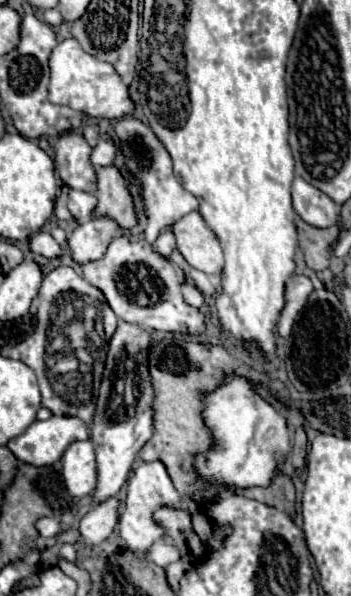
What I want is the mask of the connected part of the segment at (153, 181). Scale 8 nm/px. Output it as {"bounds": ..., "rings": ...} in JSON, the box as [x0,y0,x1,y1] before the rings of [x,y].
{"bounds":[116,116,198,242],"rings":[[[124,116],[116,124],[116,136],[120,140],[120,150],[126,156],[128,170],[134,172],[138,176],[140,184],[144,186],[142,196],[146,200],[146,214],[148,214],[148,228],[146,228],[144,236],[148,242],[154,242],[156,236],[160,234],[160,230],[170,228],[174,222],[178,222],[188,212],[198,210],[198,200],[196,200],[196,196],[192,196],[190,192],[186,192],[180,186],[178,178],[172,172],[170,154],[166,152],[166,148],[156,138],[156,134],[152,132],[150,126],[142,124],[140,120],[136,120],[132,116]]]}

